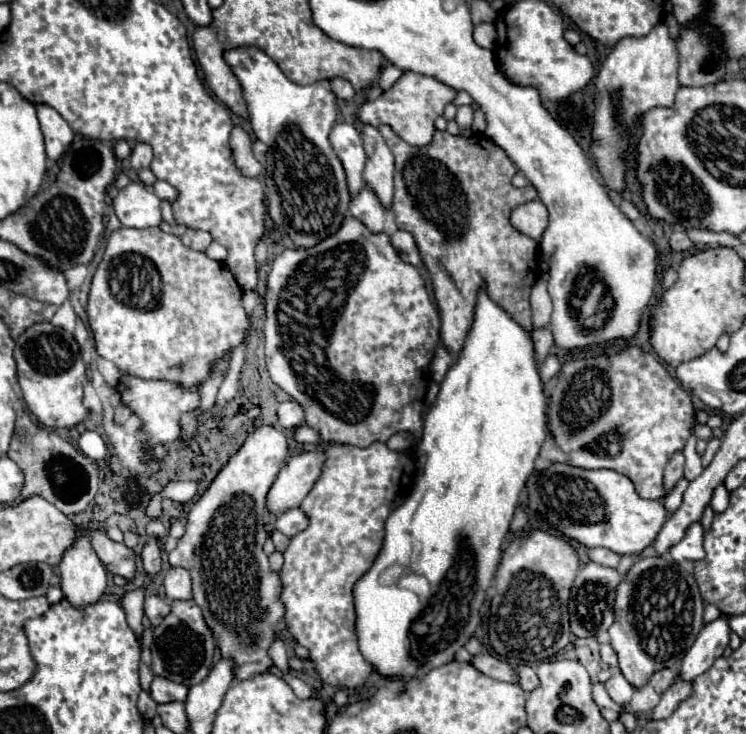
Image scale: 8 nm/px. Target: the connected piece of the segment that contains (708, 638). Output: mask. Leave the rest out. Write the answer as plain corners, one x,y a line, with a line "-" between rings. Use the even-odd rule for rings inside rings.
721,615
717,621
703,627
693,647
683,657
679,677
691,683
695,677
705,673
729,645
729,617

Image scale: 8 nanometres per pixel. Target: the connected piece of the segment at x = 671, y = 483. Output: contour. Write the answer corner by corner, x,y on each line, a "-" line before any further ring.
681,451
675,453
673,459
669,461
669,465
667,465
667,469
665,469
665,475
663,475
665,495
669,495
669,493
673,491
673,487
675,487
675,483
683,477
683,463
685,463
685,459
683,459
683,453
681,453

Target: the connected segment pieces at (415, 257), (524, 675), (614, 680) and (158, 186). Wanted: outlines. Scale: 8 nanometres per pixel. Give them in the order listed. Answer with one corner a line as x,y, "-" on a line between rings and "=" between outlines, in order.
395,231
395,233
391,235
391,243
393,243
393,247
397,249
397,253
401,255
403,261
407,261
407,263
411,263
411,265
415,265
415,267
421,265
419,249
417,249
415,239
413,239
411,233
407,233
407,231
=
521,665
519,671
517,671
517,677
519,677
519,687
523,691
533,691
537,685
539,685
539,679
537,679
537,673
529,667
529,665
=
615,671
613,677
609,681
605,681
605,689
609,693
609,697
617,703
617,705
629,705
631,697
633,697
633,687
631,683
623,677
621,671
=
157,181
157,183
153,185
153,193
155,193
159,199
169,201
169,203
177,201
177,197
179,197
177,189
175,189
175,187
171,187
171,185
169,185
169,183
165,183
165,181

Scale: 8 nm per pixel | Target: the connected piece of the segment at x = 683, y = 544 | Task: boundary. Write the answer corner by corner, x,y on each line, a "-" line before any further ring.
691,523
685,531
685,537
675,543
669,549
669,555
673,561
697,561
705,557
703,551
703,525
701,523

